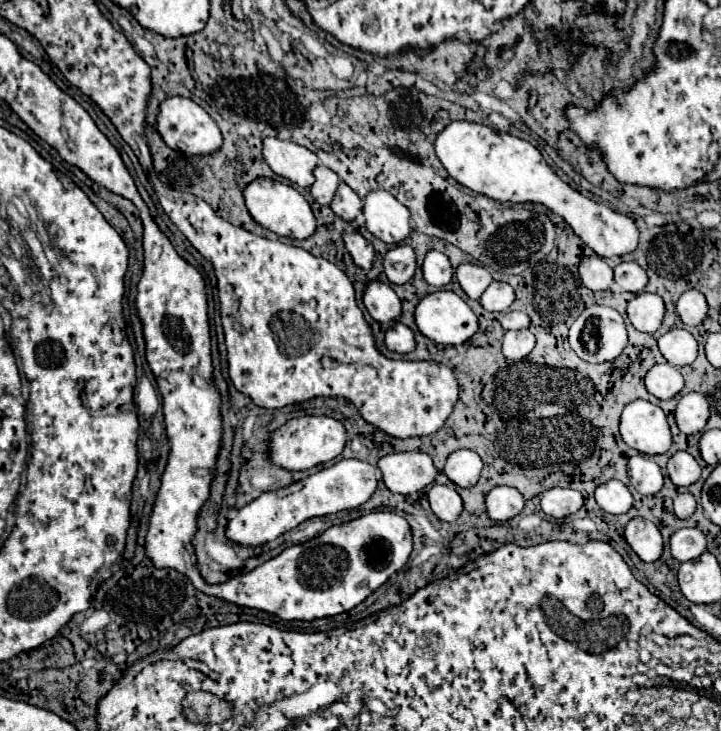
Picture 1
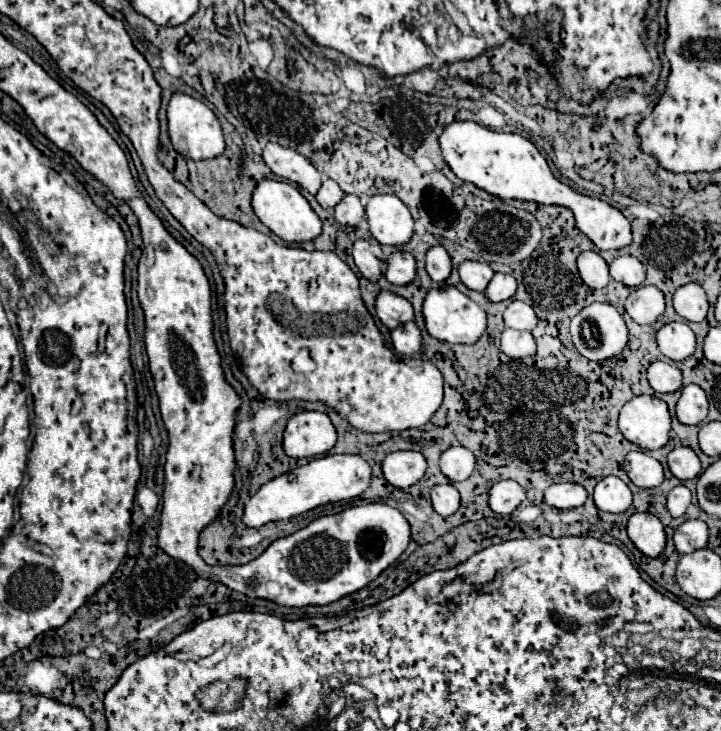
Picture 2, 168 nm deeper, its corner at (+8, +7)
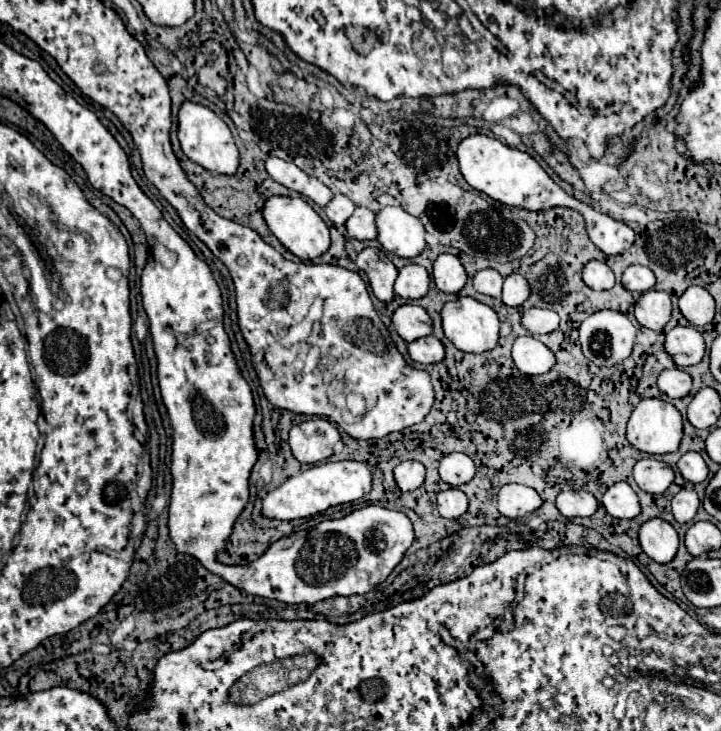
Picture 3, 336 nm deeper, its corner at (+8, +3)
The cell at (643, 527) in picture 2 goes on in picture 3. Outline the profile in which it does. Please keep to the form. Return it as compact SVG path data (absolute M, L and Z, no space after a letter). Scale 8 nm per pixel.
M653 518L639 530L639 542L643 552L659 564L667 564L679 550L677 530L663 518Z

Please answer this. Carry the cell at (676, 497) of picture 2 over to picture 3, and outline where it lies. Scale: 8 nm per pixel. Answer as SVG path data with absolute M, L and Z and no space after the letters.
M683 488L681 492L677 492L673 496L673 514L675 514L675 520L685 524L689 520L693 520L693 516L697 514L697 508L699 508L699 498L697 498L697 492L693 488Z

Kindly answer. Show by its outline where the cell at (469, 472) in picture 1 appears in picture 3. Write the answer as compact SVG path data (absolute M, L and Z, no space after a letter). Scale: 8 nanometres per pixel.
M447 454L441 460L439 476L449 486L457 488L475 476L475 464L467 454Z

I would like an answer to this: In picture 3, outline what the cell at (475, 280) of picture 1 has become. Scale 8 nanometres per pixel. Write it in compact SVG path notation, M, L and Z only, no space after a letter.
M479 270L473 278L473 286L477 292L493 296L493 298L501 298L501 290L503 290L503 276L497 270Z

